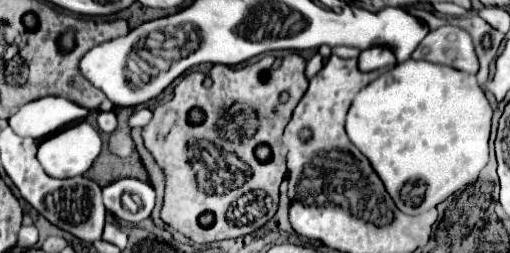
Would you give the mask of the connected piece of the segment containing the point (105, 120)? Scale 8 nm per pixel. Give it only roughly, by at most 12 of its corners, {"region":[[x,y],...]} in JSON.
{"region":[[100,113],[98,127],[104,133],[112,133],[116,129],[116,115]]}

